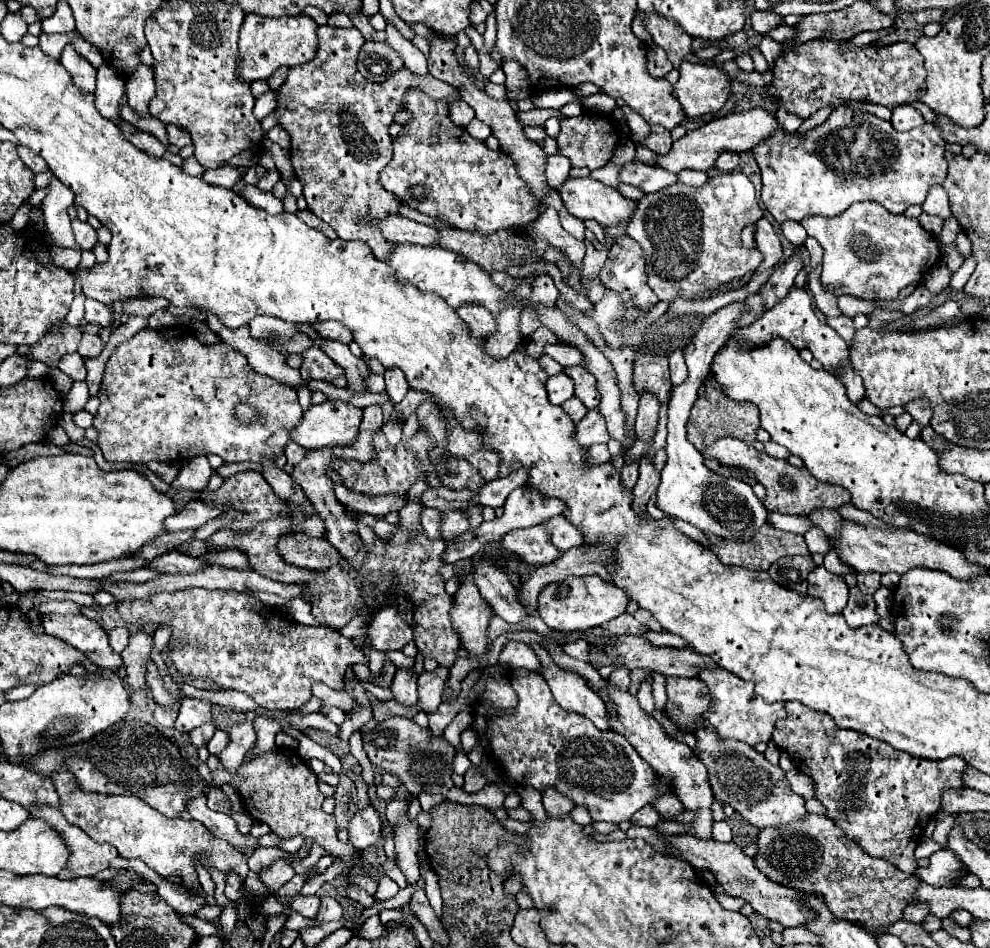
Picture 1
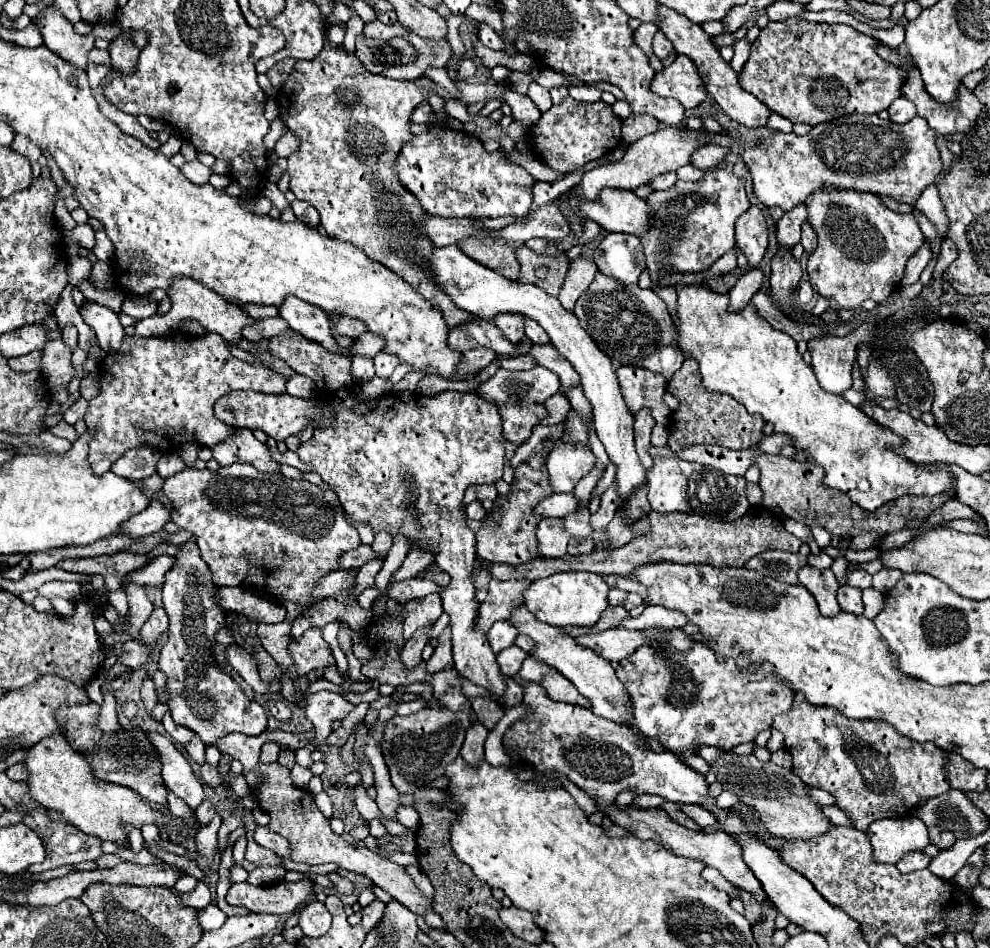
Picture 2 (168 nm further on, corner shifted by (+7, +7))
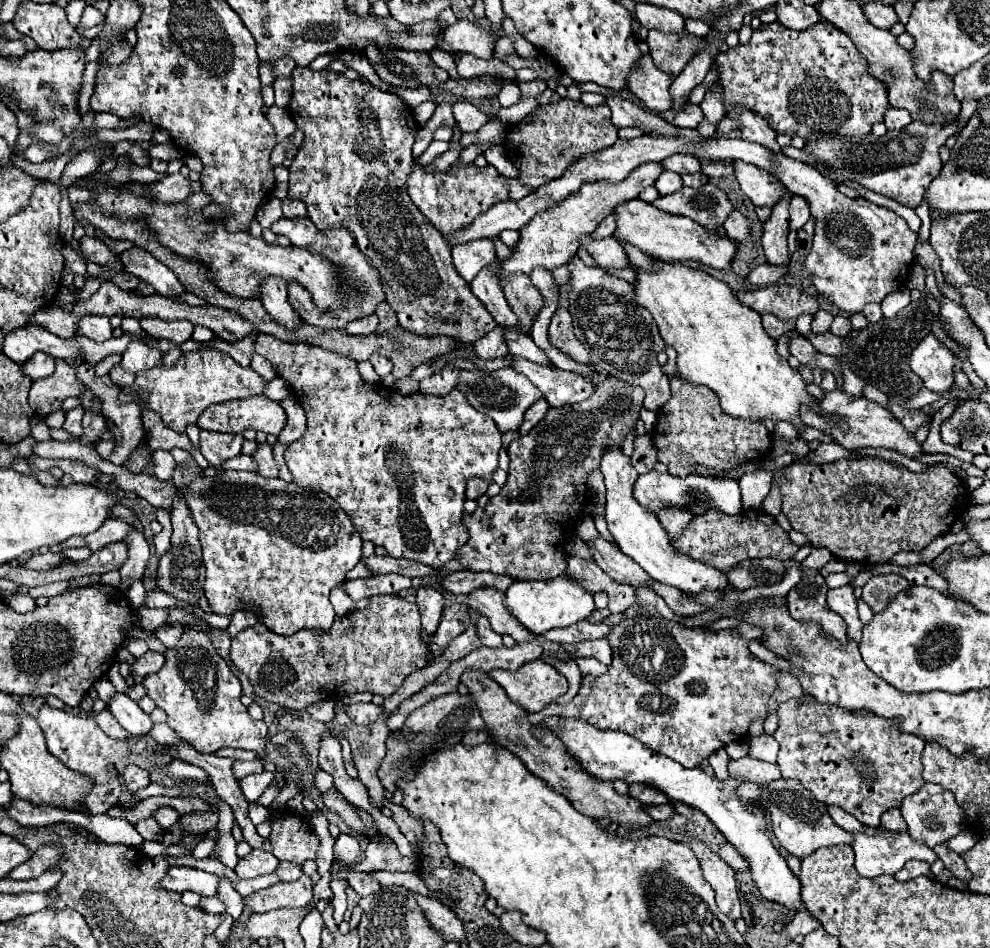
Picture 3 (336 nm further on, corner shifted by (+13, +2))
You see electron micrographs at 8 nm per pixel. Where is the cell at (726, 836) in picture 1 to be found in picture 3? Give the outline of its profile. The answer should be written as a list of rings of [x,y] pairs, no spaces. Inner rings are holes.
[[[662,804],[662,806],[644,806],[644,810],[648,812],[648,816],[650,816],[652,820],[668,820],[668,818],[674,814],[674,810],[672,810],[670,804]]]

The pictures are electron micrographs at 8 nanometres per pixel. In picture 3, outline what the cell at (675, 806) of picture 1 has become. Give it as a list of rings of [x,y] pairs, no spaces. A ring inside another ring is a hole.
[[[684,834],[682,842],[696,852],[702,874],[716,892],[716,902],[718,902],[720,912],[736,922],[740,918],[740,900],[738,900],[736,880],[734,880],[736,872],[724,860],[720,860],[716,854],[708,852],[708,846],[698,842],[698,838]]]

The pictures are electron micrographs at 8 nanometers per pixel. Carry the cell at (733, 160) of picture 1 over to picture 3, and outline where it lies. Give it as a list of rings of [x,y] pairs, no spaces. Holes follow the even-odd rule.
[[[672,154],[660,162],[664,170],[676,172],[676,174],[694,174],[700,170],[700,160],[690,154]]]

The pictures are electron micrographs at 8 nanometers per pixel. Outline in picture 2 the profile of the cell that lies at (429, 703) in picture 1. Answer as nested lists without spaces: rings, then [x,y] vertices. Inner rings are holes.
[[[448,627],[444,629],[444,633],[438,637],[438,645],[434,649],[434,655],[430,657],[430,661],[426,661],[426,673],[438,673],[442,669],[446,669],[452,663],[452,645],[450,645],[450,631]]]

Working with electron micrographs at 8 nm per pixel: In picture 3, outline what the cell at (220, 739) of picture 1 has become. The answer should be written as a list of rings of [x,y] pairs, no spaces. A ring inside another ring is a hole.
[[[220,878],[218,896],[220,896],[220,900],[224,900],[224,904],[226,904],[226,914],[230,914],[234,920],[238,920],[238,916],[240,916],[242,910],[244,910],[244,902],[242,902],[244,898],[232,888],[230,880]]]

